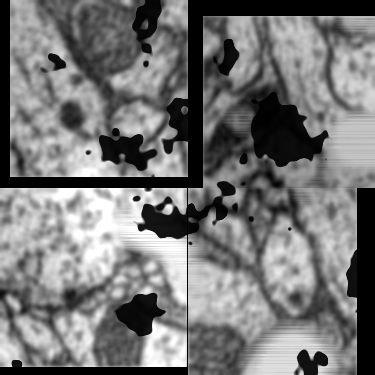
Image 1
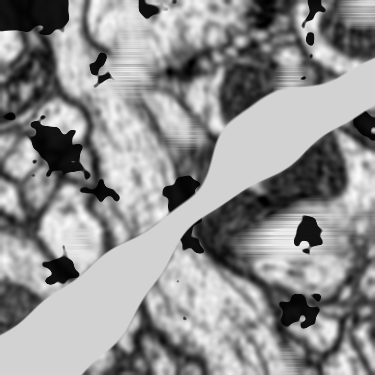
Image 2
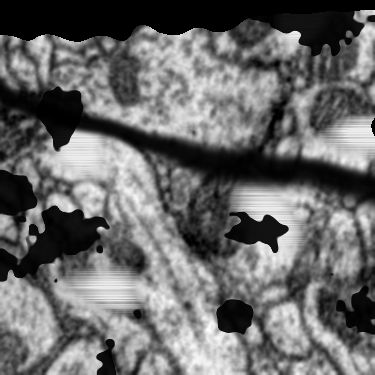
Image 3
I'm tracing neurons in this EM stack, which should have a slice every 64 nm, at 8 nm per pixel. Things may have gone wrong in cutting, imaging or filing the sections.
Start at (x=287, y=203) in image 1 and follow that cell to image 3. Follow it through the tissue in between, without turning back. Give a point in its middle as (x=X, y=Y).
(x=90, y=196)

